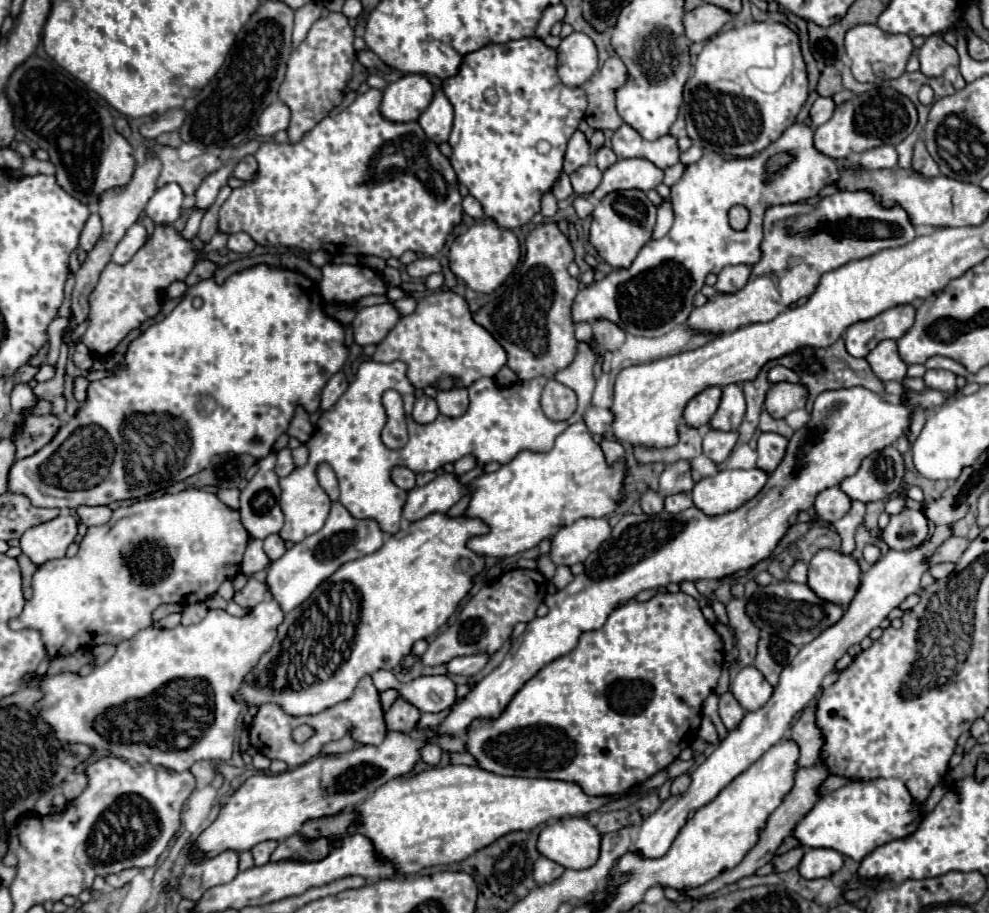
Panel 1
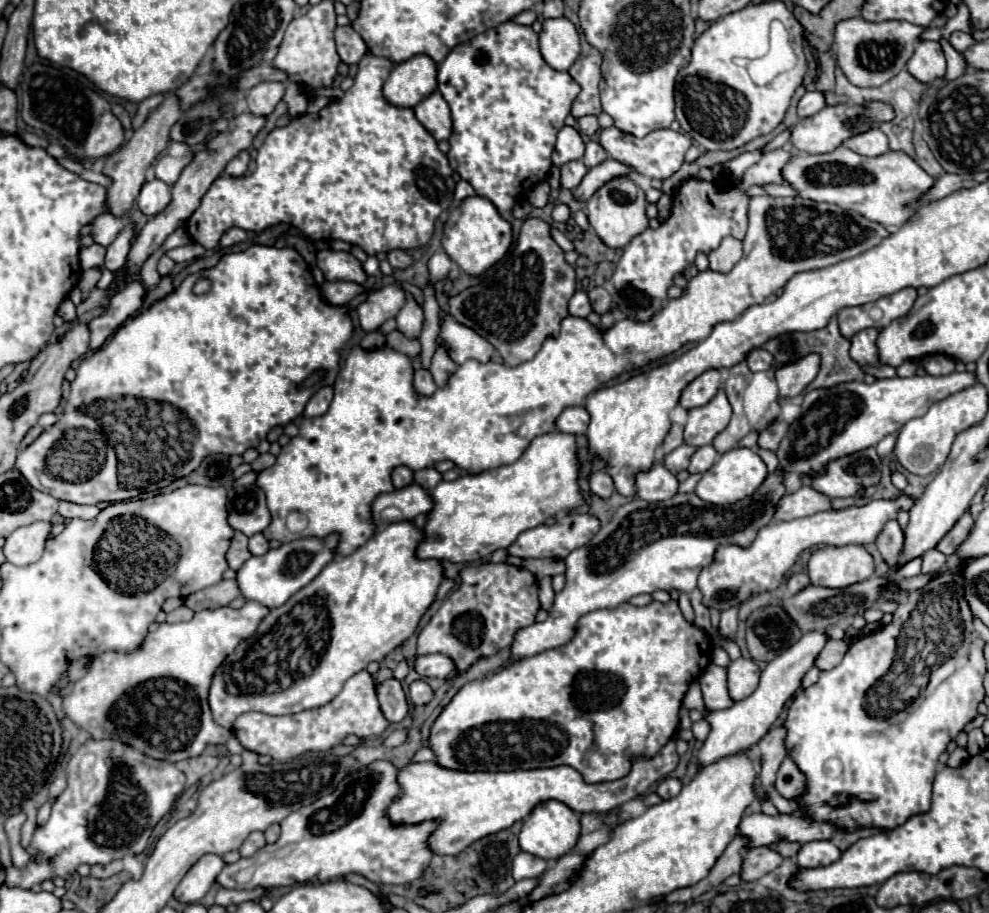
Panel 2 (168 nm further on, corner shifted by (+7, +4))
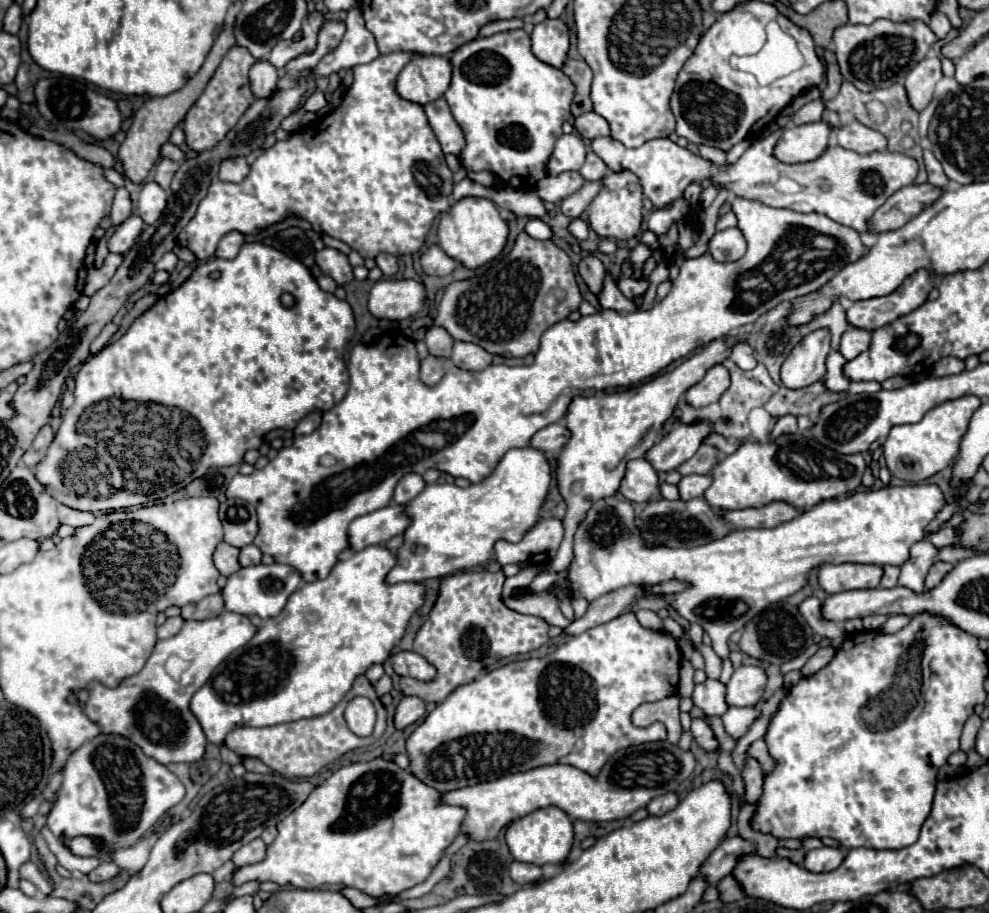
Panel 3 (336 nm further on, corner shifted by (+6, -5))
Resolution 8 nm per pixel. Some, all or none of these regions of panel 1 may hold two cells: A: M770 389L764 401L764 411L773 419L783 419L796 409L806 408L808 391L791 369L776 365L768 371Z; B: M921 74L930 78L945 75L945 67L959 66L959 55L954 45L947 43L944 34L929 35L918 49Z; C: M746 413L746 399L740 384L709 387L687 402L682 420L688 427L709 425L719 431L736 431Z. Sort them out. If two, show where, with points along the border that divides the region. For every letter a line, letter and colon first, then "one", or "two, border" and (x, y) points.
A: two, border (799, 383), (782, 381), (771, 385)
B: one
C: two, border (722, 388), (718, 407), (708, 422), (709, 424)

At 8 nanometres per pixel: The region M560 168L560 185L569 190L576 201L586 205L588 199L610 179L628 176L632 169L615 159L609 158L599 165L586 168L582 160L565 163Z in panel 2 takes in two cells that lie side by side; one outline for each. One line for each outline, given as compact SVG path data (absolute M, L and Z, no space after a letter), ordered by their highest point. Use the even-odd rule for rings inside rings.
M609 158L607 161L603 161L595 167L589 168L586 172L582 182L576 189L571 191L573 198L576 201L582 202L582 206L586 205L588 199L604 185L608 183L610 179L616 177L628 176L633 171L630 167L627 167L623 163L619 163L615 159Z
M574 160L573 162L565 163L560 168L560 185L562 188L569 190L576 189L582 182L582 178L589 171L582 160Z

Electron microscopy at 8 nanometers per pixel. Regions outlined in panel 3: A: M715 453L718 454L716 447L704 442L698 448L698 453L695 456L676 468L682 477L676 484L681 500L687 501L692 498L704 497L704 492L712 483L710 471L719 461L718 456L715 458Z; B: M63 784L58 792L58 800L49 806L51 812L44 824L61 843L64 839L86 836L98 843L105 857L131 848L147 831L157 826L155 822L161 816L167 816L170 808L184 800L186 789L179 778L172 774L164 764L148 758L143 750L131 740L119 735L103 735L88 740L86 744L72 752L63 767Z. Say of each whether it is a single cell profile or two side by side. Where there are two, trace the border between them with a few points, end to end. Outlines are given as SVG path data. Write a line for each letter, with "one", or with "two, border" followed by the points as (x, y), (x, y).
A: two, border (709, 473), (691, 473), (681, 476)
B: one

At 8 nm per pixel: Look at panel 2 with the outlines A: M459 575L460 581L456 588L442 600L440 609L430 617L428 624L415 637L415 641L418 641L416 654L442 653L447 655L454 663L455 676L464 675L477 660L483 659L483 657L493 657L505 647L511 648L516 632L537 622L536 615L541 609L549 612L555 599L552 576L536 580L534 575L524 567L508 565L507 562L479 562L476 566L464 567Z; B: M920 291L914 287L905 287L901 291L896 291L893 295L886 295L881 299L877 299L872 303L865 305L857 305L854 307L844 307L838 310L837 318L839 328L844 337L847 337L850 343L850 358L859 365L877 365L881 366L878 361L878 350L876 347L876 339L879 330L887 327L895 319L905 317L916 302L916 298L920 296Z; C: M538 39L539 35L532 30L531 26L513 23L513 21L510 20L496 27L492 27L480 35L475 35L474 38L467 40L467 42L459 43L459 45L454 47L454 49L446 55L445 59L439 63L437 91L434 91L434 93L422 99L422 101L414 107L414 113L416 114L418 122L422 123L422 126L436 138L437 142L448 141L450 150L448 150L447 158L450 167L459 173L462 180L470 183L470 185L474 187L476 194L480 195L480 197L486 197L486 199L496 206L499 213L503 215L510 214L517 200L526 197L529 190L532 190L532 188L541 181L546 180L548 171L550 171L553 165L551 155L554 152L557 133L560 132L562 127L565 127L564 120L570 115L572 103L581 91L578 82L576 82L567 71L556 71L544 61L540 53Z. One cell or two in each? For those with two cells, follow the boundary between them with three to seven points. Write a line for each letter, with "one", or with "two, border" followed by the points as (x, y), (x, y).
A: two, border (538, 580), (538, 602), (541, 608)
B: two, border (878, 330), (875, 327), (863, 328), (858, 330), (849, 340)
C: two, border (437, 90), (447, 103), (451, 116), (452, 132), (447, 138), (448, 140)

